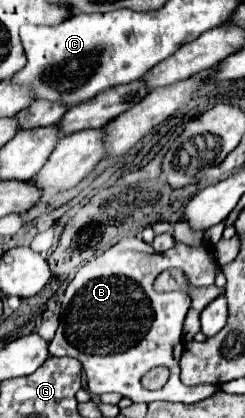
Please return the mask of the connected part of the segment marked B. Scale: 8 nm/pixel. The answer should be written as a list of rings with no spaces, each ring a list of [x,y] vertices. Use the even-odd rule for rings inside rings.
[[[121,238],[113,248],[105,250],[101,256],[89,260],[79,268],[71,284],[67,286],[61,302],[61,322],[53,342],[49,344],[51,356],[71,356],[83,364],[87,386],[91,394],[119,392],[121,396],[131,398],[133,402],[153,402],[153,400],[169,400],[169,402],[197,402],[213,396],[219,388],[213,384],[201,384],[194,387],[185,386],[179,380],[179,358],[183,352],[183,320],[191,306],[191,296],[187,292],[157,292],[153,288],[155,278],[169,268],[181,268],[185,272],[187,284],[191,288],[211,286],[217,276],[217,264],[213,262],[211,250],[203,244],[187,246],[177,242],[177,246],[167,252],[155,252],[151,244],[145,244],[141,238]],[[155,366],[169,368],[169,380],[161,390],[139,390],[139,380]]]

